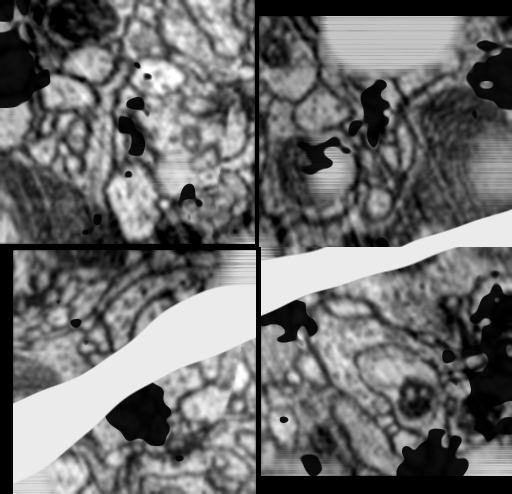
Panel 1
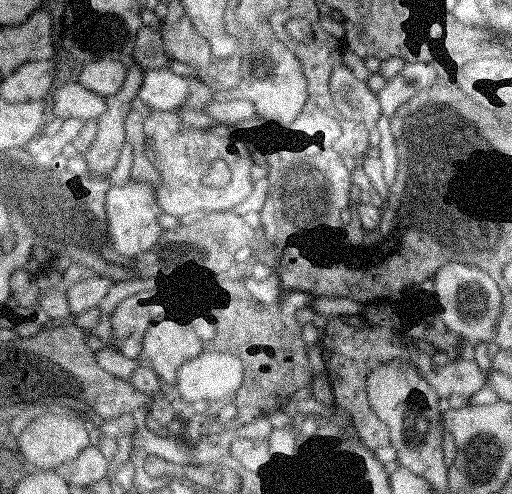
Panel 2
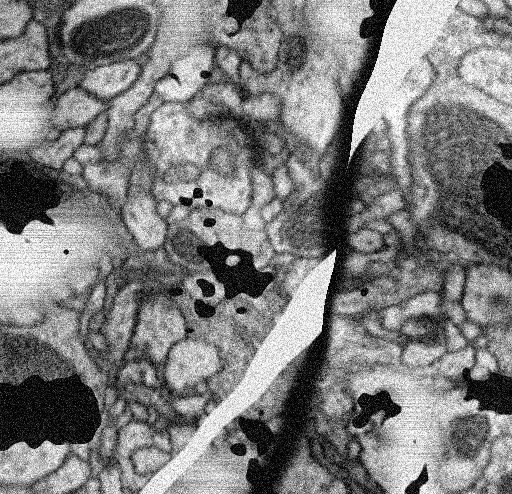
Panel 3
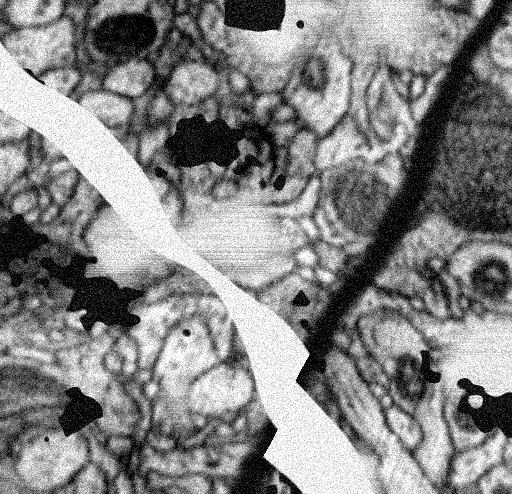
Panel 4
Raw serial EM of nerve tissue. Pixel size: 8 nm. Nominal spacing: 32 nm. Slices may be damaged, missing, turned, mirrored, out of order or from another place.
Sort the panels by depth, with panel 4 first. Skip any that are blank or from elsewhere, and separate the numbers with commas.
4, 1, 2, 3

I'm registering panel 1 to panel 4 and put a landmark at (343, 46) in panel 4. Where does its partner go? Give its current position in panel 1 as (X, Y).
(307, 28)

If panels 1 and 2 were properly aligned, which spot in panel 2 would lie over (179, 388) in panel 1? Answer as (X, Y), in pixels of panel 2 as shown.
(176, 355)

